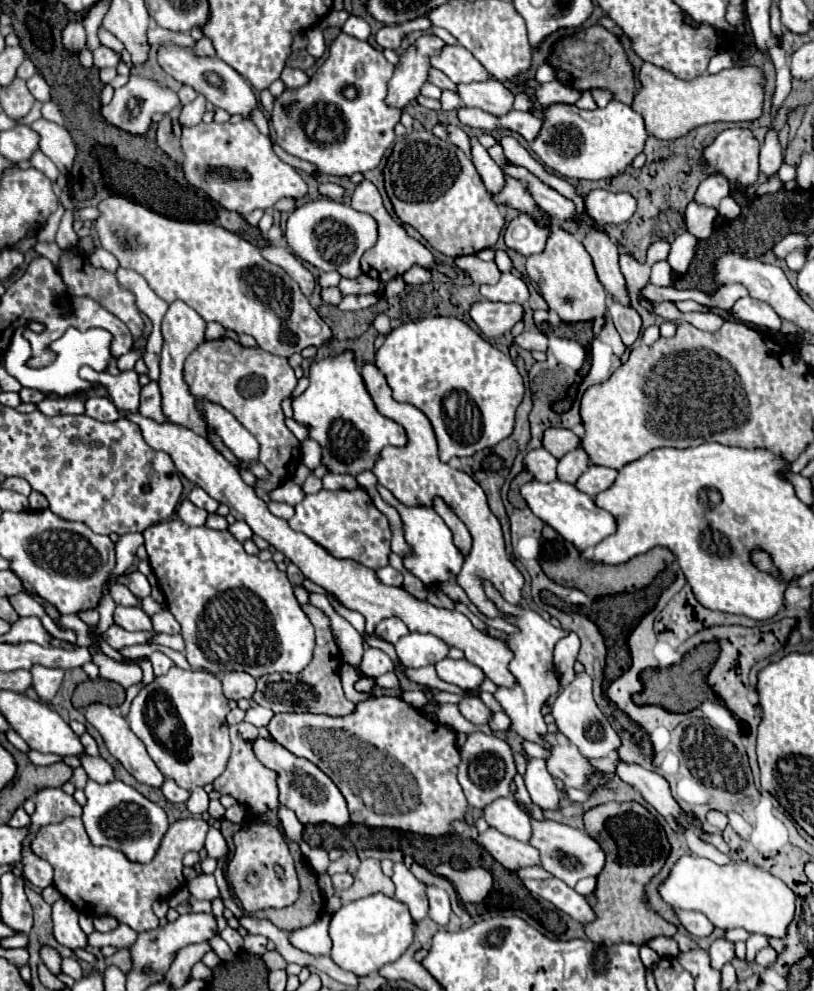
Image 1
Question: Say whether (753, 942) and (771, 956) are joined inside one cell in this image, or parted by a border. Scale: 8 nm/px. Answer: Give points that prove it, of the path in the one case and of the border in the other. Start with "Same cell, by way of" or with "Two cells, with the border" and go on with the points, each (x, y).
Two cells, with the border (755, 963), (756, 954), (758, 954), (760, 950), (764, 950), (764, 948), (768, 948), (768, 946), (770, 946)

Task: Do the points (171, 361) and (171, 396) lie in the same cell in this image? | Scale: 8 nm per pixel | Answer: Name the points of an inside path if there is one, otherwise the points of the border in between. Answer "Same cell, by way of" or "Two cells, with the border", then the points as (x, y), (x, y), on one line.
Same cell, by way of (166, 379)

